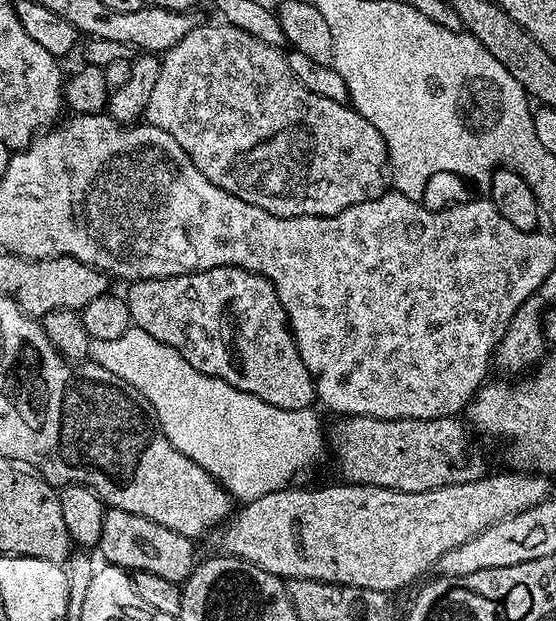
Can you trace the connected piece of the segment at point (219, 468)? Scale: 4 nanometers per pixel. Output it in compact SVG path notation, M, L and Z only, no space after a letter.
M129 326L112 337L112 340L92 339L90 359L105 366L109 374L117 374L117 378L129 382L129 386L145 394L165 438L169 438L169 442L178 452L185 454L185 458L197 462L197 466L201 466L231 495L232 501L256 500L264 494L273 494L288 487L298 472L313 467L315 459L325 452L325 432L319 429L319 416L315 410L281 410L277 406L269 406L269 402L261 402L261 398L245 394L216 376L201 374L189 366L177 350L165 346L165 342L157 342L157 338L145 334L145 330L140 328Z

